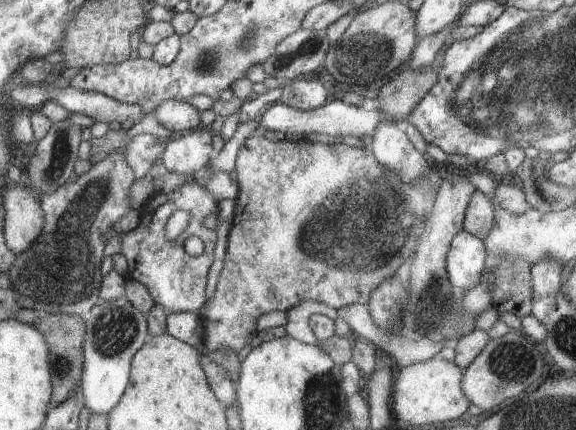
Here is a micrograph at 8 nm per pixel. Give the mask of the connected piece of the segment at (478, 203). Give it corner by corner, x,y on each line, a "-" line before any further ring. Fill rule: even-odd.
479,191
473,193
469,201
469,211
465,213
465,233
485,241
491,225
495,223
495,207
491,199

